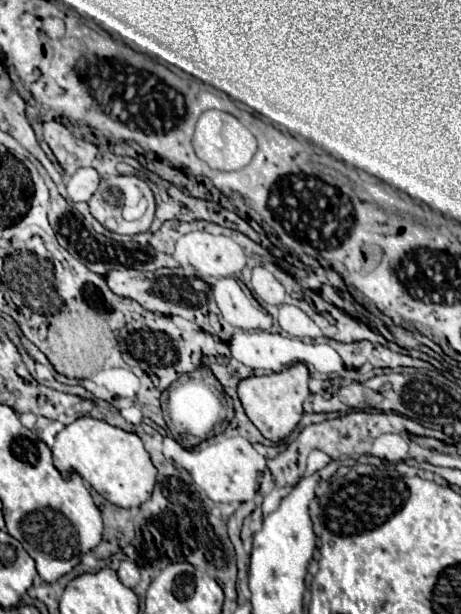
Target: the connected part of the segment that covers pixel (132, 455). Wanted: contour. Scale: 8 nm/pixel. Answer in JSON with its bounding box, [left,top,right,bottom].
[52,416,156,508]

